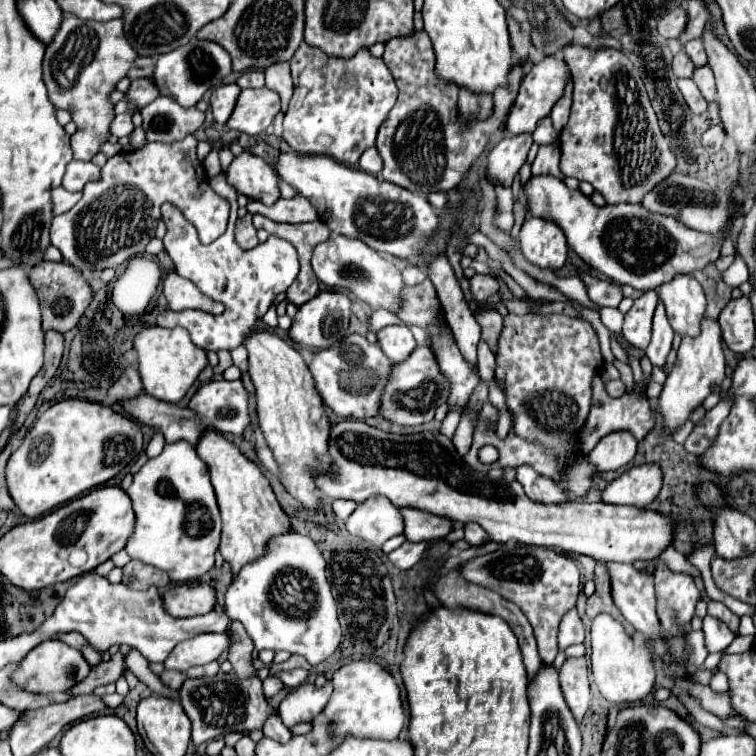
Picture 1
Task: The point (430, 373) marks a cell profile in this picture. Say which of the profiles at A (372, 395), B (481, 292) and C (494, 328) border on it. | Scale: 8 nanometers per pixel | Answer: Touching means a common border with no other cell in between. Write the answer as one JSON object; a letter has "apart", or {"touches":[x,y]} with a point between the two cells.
{"A":{"touches":[384,388]},"B":"apart","C":"apart"}

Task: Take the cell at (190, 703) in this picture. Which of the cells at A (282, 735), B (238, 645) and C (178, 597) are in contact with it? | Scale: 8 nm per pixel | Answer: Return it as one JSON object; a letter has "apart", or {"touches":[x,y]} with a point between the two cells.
{"A":{"touches":[266,718]},"B":{"touches":[243,677]},"C":"apart"}

